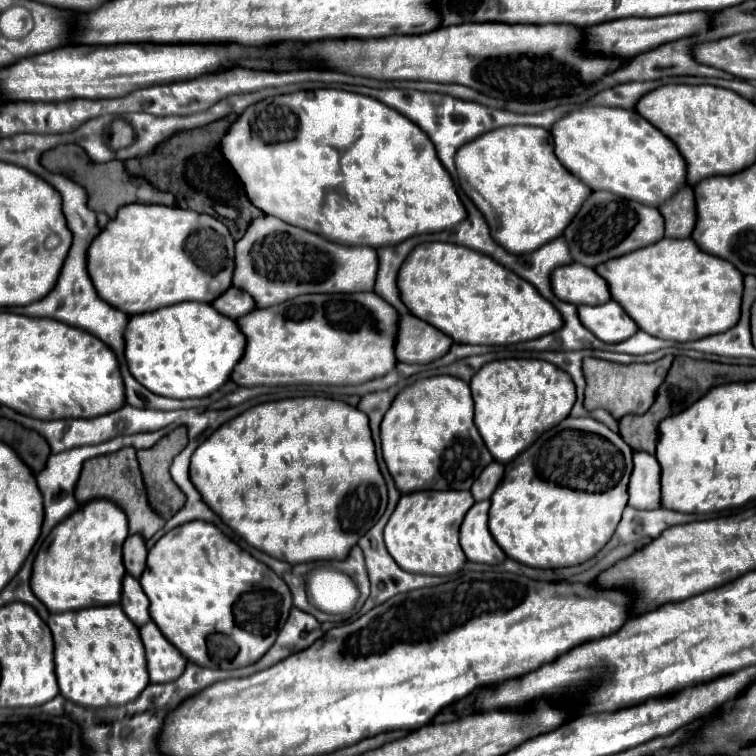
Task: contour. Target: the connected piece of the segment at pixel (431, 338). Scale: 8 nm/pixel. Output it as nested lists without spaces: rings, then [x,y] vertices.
[[[410,314],[400,318],[400,332],[396,340],[396,358],[400,362],[428,364],[442,358],[452,344],[454,340],[432,324]]]

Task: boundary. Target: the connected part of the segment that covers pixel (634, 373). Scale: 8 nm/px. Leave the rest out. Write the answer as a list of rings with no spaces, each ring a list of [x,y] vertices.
[[[664,356],[652,364],[614,364],[598,358],[584,358],[582,370],[586,378],[586,398],[584,408],[588,412],[596,408],[608,410],[616,420],[620,420],[626,414],[644,414],[654,402],[656,388],[662,384],[668,368],[672,364],[672,356]]]

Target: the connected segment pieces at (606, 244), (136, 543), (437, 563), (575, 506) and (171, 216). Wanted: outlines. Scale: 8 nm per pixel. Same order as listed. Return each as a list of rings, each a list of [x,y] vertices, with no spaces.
[[[600,190],[600,192],[592,192],[592,196],[588,198],[588,204],[580,208],[580,212],[576,214],[576,220],[572,220],[572,224],[566,228],[564,238],[568,240],[574,262],[596,268],[598,264],[604,264],[612,258],[620,258],[624,254],[630,254],[634,250],[646,248],[662,240],[664,218],[658,212],[658,208],[644,206],[640,202],[632,202],[612,192]]]
[[[128,536],[124,542],[124,566],[126,572],[132,574],[134,578],[140,578],[142,572],[146,570],[146,558],[148,558],[148,548],[142,540],[142,536]]]
[[[426,490],[404,494],[390,516],[390,524],[384,528],[386,548],[400,568],[414,574],[446,576],[456,574],[466,564],[466,556],[460,548],[460,524],[466,512],[474,506],[474,498],[468,490]]]
[[[568,416],[556,428],[542,434],[516,460],[506,464],[504,480],[492,494],[490,532],[508,558],[532,568],[576,566],[596,556],[612,538],[628,504],[628,482],[632,474],[632,448],[608,426],[594,418]]]
[[[128,204],[118,210],[116,218],[94,238],[88,250],[88,272],[102,300],[134,316],[154,312],[164,306],[172,306],[186,300],[214,302],[220,294],[232,288],[236,240],[228,228],[216,218],[206,220],[202,214],[170,206],[154,204]]]

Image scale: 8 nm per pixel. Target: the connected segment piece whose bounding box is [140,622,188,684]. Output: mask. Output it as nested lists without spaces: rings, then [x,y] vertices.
[[[148,622],[140,628],[140,636],[146,648],[148,674],[152,684],[164,684],[168,680],[176,680],[180,672],[184,672],[188,660],[164,638],[160,628],[154,622]]]

